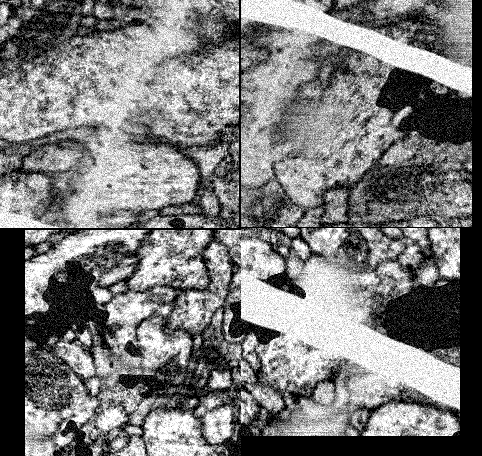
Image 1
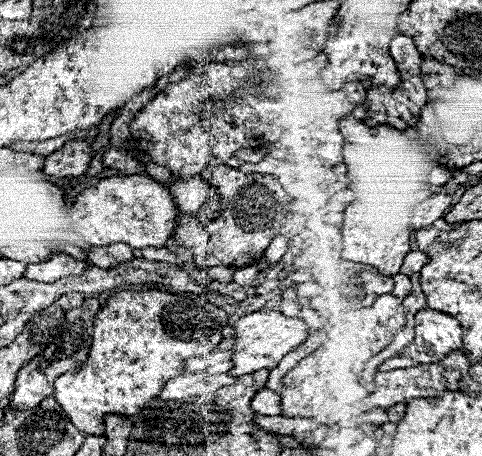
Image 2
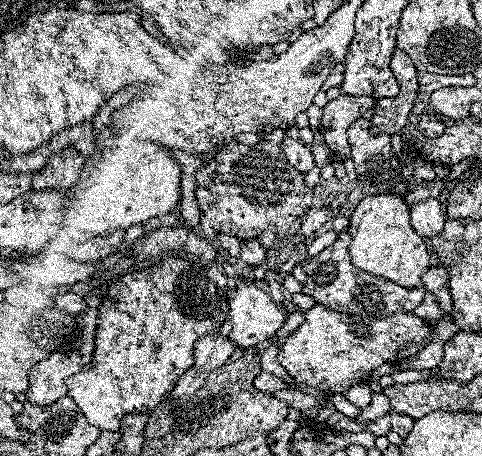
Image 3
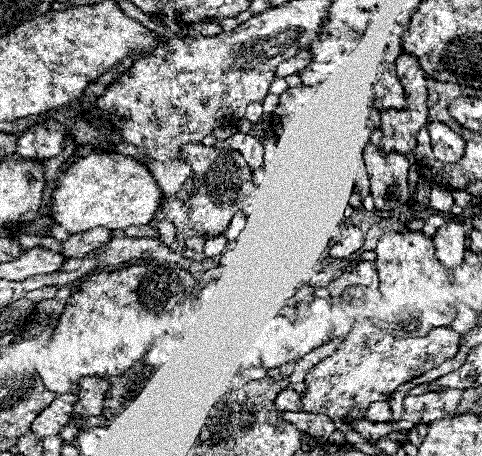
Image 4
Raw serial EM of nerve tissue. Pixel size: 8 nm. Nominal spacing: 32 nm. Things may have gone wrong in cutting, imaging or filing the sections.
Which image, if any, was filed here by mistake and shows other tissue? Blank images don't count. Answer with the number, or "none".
none

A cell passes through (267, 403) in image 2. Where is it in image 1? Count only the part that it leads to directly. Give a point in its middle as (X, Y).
(242, 372)

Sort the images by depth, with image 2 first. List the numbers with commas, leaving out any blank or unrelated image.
2, 4, 1, 3

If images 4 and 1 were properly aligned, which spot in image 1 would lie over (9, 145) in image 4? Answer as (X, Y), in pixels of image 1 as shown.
(16, 161)

